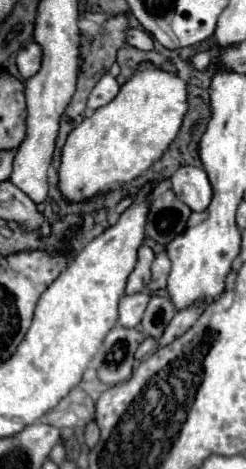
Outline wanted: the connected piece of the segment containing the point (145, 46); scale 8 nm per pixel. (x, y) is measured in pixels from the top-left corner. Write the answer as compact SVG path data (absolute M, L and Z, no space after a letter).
M130 28L130 30L128 30L128 38L126 38L126 42L128 42L130 46L138 48L138 50L152 50L152 48L154 48L154 40L152 40L152 36L150 36L148 32L140 30L140 28Z

